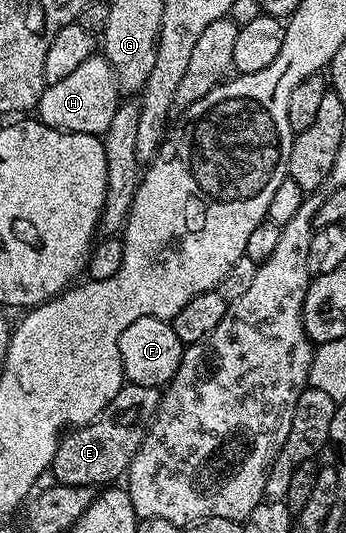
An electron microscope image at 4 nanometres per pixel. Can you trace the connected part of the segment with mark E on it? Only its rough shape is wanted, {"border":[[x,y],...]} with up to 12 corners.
{"border":[[126,382],[103,417],[62,434],[51,468],[68,487],[128,472],[158,388]]}

